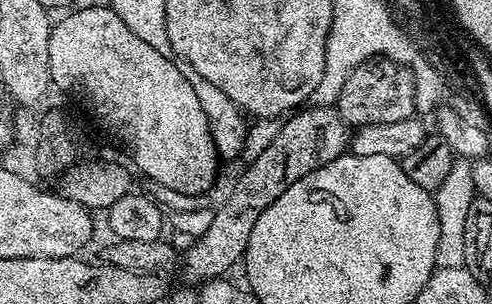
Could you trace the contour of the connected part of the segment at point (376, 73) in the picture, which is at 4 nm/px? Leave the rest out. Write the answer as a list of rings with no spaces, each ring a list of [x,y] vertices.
[[[382,61],[377,65],[358,67],[350,74],[340,89],[336,109],[347,125],[357,129],[364,125],[388,125],[388,121],[415,118],[414,99],[414,76],[397,63]]]

